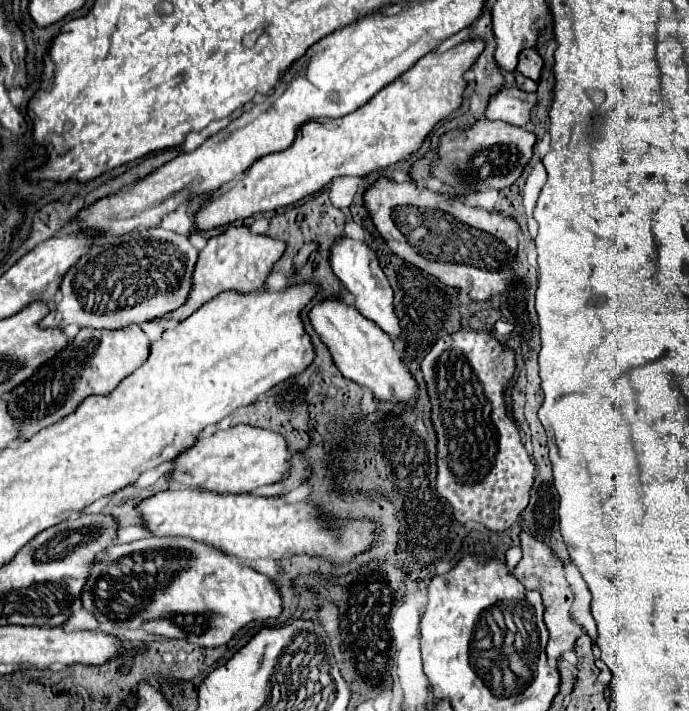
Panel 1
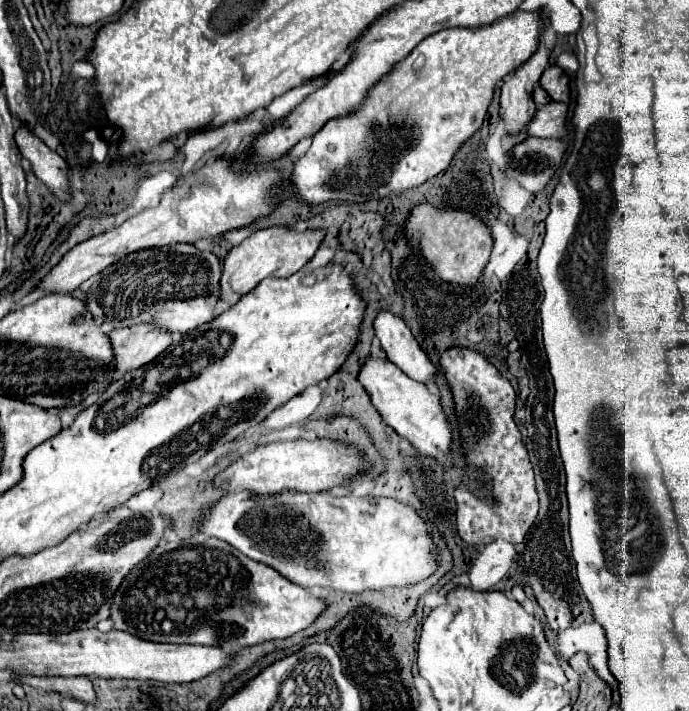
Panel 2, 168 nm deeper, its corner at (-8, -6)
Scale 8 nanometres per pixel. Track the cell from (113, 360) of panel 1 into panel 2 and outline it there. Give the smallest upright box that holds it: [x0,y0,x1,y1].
[109,323,173,373]

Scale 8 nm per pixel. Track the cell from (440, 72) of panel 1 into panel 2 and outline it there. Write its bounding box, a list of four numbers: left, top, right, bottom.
[293,11,541,205]

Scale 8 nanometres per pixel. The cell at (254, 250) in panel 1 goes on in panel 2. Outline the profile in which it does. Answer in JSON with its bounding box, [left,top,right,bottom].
[221,227,325,305]

